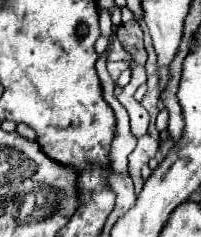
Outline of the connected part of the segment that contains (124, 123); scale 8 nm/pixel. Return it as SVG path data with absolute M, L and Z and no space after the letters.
M110 35L107 50L99 56L97 60L97 74L101 78L101 84L103 84L103 98L109 102L109 106L115 110L115 116L117 116L117 136L113 140L113 146L111 146L111 158L113 158L113 172L115 174L127 174L127 156L133 152L135 144L137 144L137 138L133 136L131 128L129 128L129 114L127 110L119 104L119 100L115 98L113 94L113 88L115 88L115 82L111 80L105 64L107 64L107 52L109 52L109 46L114 40L114 36Z

